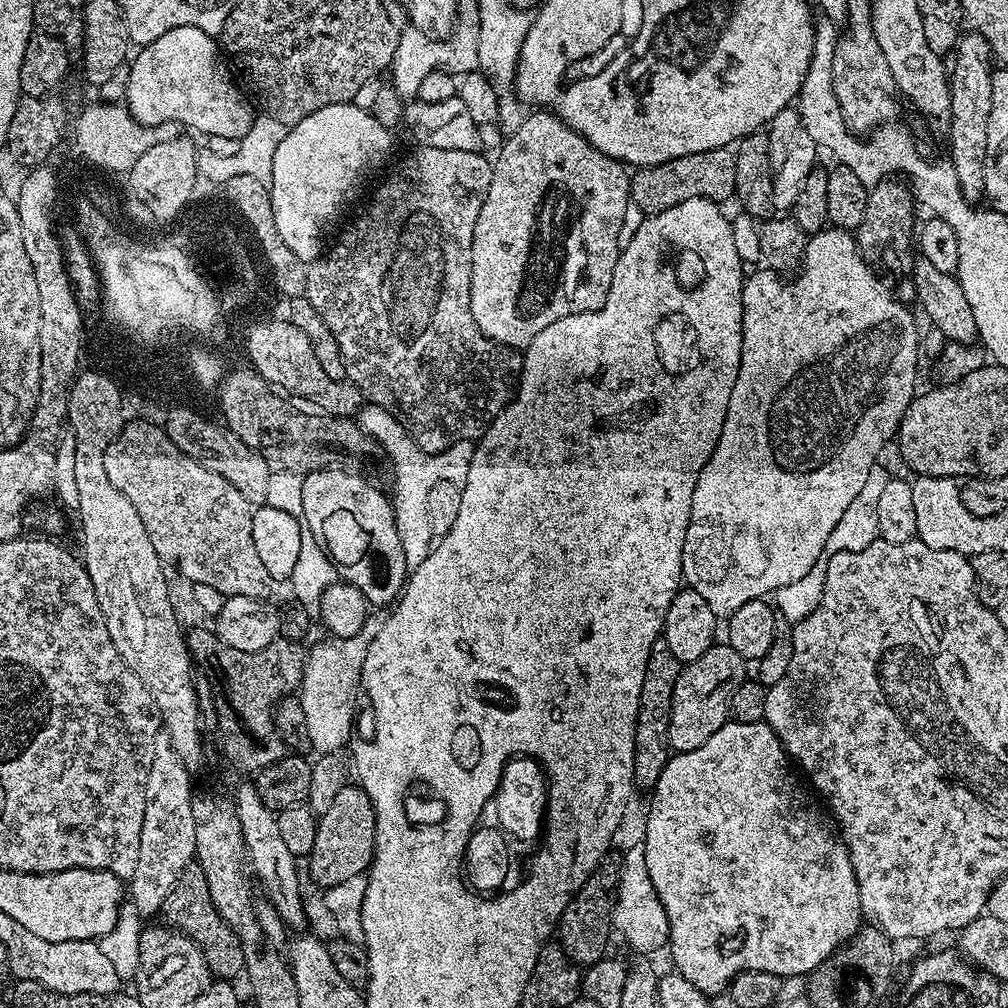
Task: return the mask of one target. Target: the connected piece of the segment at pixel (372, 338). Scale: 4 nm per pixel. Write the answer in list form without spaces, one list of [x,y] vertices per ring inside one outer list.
[[[419,146],[413,147],[413,152],[381,182],[376,188],[376,193],[372,196],[372,201],[368,204],[368,209],[345,230],[340,236],[340,241],[336,245],[329,247],[327,251],[321,255],[320,259],[315,261],[308,270],[308,290],[307,297],[310,306],[314,306],[314,310],[318,310],[318,314],[322,314],[322,322],[326,322],[326,326],[330,326],[330,330],[334,334],[334,338],[340,347],[340,357],[344,359],[344,375],[351,383],[355,384],[365,397],[371,403],[384,407],[390,414],[402,417],[403,424],[408,429],[410,435],[414,435],[415,441],[425,451],[435,452],[437,454],[444,452],[448,447],[454,446],[456,442],[463,440],[470,440],[473,442],[479,441],[480,437],[484,435],[485,430],[492,425],[492,420],[501,410],[510,403],[514,389],[520,383],[520,372],[524,369],[524,357],[517,349],[507,348],[501,344],[496,344],[493,340],[487,340],[478,330],[478,326],[474,322],[474,318],[470,314],[470,266],[472,265],[472,243],[474,242],[474,222],[478,222],[478,214],[482,210],[482,202],[486,198],[486,190],[490,190],[490,178],[492,177],[492,164],[484,156],[480,156],[479,151],[467,152],[466,150],[438,150],[437,148],[422,148]]]

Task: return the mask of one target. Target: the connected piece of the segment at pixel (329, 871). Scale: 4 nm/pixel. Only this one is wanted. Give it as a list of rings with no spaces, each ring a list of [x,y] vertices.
[[[345,786],[335,795],[330,810],[318,817],[316,822],[316,833],[314,834],[314,850],[306,858],[308,872],[312,875],[314,883],[320,890],[327,890],[338,886],[338,882],[346,882],[355,876],[364,876],[369,866],[372,865],[374,854],[374,830],[376,819],[374,818],[374,806],[370,798],[358,786]]]

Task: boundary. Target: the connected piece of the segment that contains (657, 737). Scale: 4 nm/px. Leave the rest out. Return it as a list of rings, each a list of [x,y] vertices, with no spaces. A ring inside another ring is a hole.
[[[664,639],[654,642],[650,658],[646,662],[646,678],[642,678],[642,694],[636,715],[636,741],[634,742],[634,774],[633,785],[637,789],[651,790],[656,787],[658,778],[662,778],[662,770],[670,755],[668,746],[668,719],[674,686],[680,677],[681,664],[674,654],[670,654],[670,646]]]

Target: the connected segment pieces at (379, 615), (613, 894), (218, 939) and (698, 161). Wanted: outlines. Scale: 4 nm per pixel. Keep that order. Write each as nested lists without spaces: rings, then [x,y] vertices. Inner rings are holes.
[[[382,610],[371,611],[354,636],[340,638],[329,635],[307,651],[298,695],[305,711],[306,730],[309,731],[313,751],[339,753],[349,745],[358,712],[360,676],[365,666],[366,650],[382,634],[387,616]]]
[[[611,860],[602,862],[573,896],[566,910],[560,915],[556,936],[560,948],[577,967],[585,968],[605,957],[606,946],[612,930],[613,907],[617,900],[620,881],[619,865]]]
[[[189,864],[182,878],[174,882],[174,890],[170,890],[170,898],[166,898],[162,916],[169,920],[165,921],[175,931],[191,936],[202,950],[208,969],[217,981],[232,982],[236,975],[239,977],[243,973],[242,942],[238,942],[238,934],[234,934],[234,930],[230,930],[230,926],[222,922],[222,914],[214,910],[214,902],[210,902],[210,886],[206,883],[206,874],[202,874],[199,864]]]
[[[731,147],[702,150],[698,154],[686,154],[661,164],[640,166],[630,176],[630,200],[644,212],[645,217],[662,214],[678,202],[690,198],[706,198],[717,202],[731,201],[736,187],[734,186],[734,166],[736,154]]]

